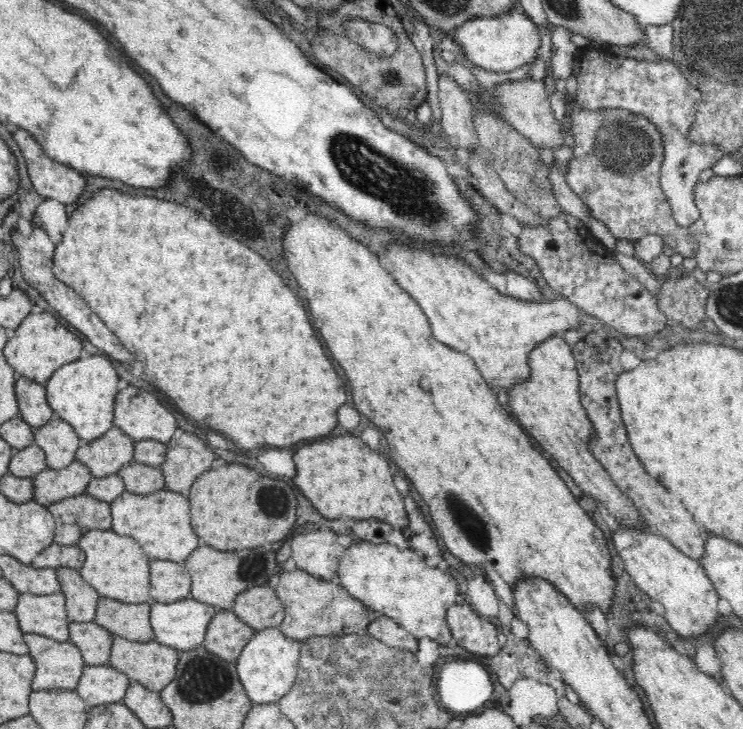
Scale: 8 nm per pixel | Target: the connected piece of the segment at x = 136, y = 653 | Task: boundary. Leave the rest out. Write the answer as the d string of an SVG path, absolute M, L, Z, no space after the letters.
M114 636L109 665L128 675L132 682L159 692L176 672L177 652L156 640L140 643Z

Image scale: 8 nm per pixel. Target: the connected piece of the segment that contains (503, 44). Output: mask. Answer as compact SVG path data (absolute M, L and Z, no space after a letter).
M518 10L499 14L496 18L466 20L456 27L456 42L466 50L468 60L484 70L520 73L524 64L532 64L538 56L540 30L530 17Z

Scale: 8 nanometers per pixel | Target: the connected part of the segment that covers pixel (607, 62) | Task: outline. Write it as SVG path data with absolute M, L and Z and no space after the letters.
M591 49L580 56L573 64L572 74L577 79L574 102L579 110L600 111L600 109L628 110L637 118L645 118L661 133L664 160L658 170L662 194L668 199L671 218L677 226L692 224L700 214L695 205L695 184L700 172L713 166L726 154L719 146L708 142L692 143L689 130L696 118L701 94L699 88L686 75L686 70L678 67L674 61L660 59L646 62L631 57L612 58Z

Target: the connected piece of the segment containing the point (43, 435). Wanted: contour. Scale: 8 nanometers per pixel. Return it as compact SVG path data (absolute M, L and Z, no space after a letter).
M56 414L33 430L33 444L44 451L45 464L50 469L64 469L74 462L73 454L83 443L72 426Z

